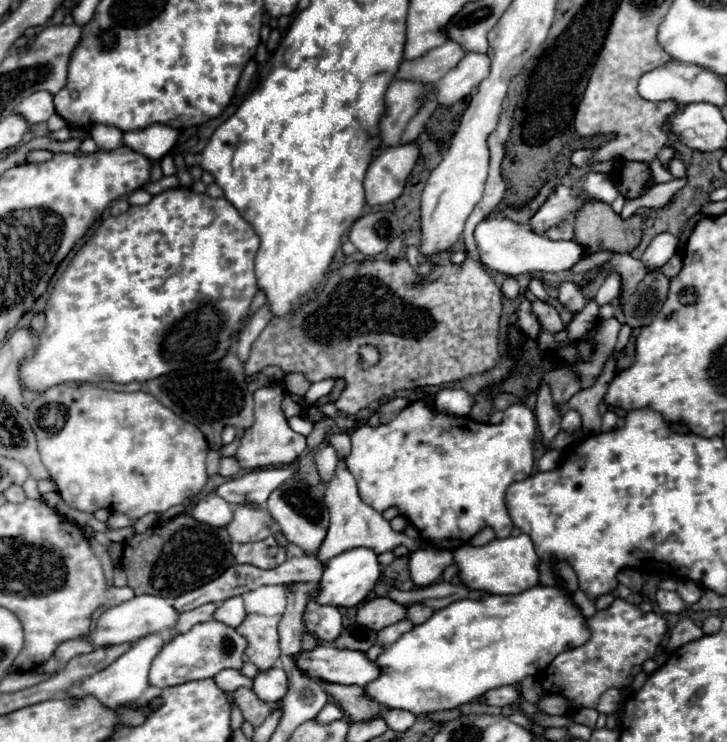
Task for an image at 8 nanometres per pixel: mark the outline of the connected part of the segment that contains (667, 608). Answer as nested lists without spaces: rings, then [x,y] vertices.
[[[658,590],[656,592],[656,604],[664,614],[680,614],[688,608],[688,604],[680,598],[680,594],[670,592],[670,590]]]

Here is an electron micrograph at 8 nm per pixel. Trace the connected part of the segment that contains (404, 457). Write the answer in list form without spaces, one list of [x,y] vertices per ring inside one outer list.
[[[416,400],[408,404],[388,424],[380,424],[376,428],[368,424],[358,426],[350,434],[352,452],[346,464],[358,482],[362,500],[368,506],[372,506],[378,512],[384,512],[390,506],[398,506],[400,514],[418,528],[420,538],[426,544],[430,544],[430,548],[454,552],[486,526],[490,526],[496,532],[496,538],[510,536],[512,520],[506,510],[504,494],[512,482],[524,480],[532,474],[534,436],[536,418],[526,404],[508,406],[504,410],[504,420],[496,426],[478,422],[478,430],[472,430],[472,424],[470,428],[466,428],[462,418],[438,414],[422,400]]]

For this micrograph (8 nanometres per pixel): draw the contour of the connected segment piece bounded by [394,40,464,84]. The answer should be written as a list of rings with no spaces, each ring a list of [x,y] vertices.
[[[446,40],[442,46],[428,50],[424,56],[420,56],[416,60],[402,60],[394,78],[422,82],[422,84],[436,82],[450,68],[454,68],[462,56],[464,56],[464,52],[460,52],[460,48],[456,48],[456,44],[448,44],[448,40]]]

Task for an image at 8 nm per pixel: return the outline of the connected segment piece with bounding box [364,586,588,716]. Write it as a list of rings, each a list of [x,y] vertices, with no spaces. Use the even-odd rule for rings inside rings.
[[[534,586],[512,596],[488,596],[468,608],[432,615],[424,624],[402,634],[376,658],[374,664],[380,668],[380,676],[368,682],[364,692],[370,700],[384,708],[400,708],[416,716],[450,710],[480,698],[492,688],[518,684],[526,676],[534,676],[544,670],[560,652],[584,644],[584,640],[588,640],[584,620],[586,618],[574,604],[572,596],[562,588]]]

